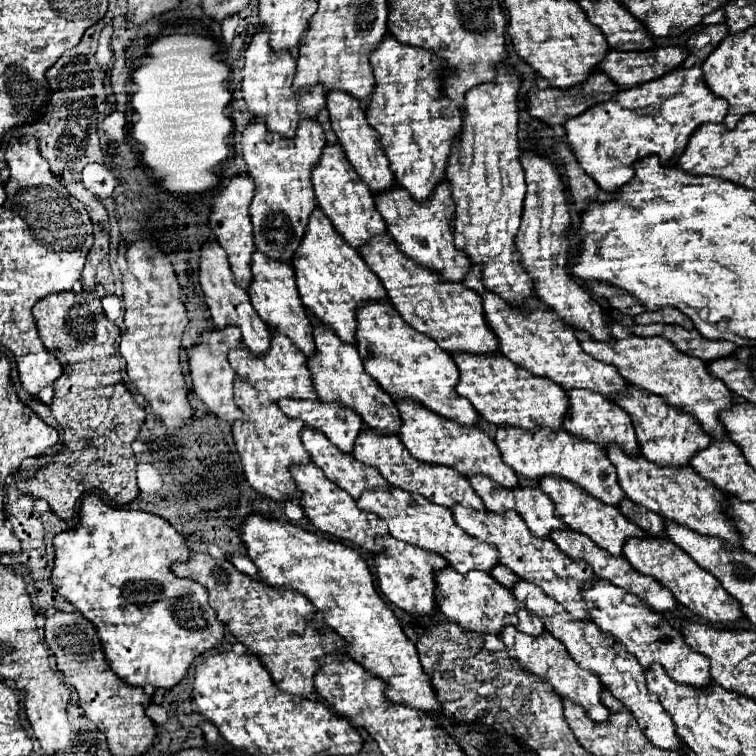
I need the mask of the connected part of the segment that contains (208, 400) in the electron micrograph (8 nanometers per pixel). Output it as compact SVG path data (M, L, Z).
M225 327L223 331L211 331L203 333L201 341L191 347L189 351L189 371L191 371L191 383L193 383L193 393L207 405L207 409L217 415L219 419L227 423L243 421L245 415L243 411L233 403L233 381L235 381L235 371L231 369L227 361L227 353L235 347L243 345L239 329L237 327Z

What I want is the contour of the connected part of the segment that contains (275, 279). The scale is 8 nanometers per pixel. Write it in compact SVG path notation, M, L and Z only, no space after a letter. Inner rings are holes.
M259 251L253 253L251 259L251 271L253 271L253 281L249 287L249 299L259 313L259 317L273 329L279 331L281 335L287 335L307 357L315 355L315 343L313 343L313 325L307 317L307 311L303 307L303 301L297 293L295 285L295 275L293 267L287 265L283 267L281 263L275 263L275 259L267 259L267 255L259 255Z

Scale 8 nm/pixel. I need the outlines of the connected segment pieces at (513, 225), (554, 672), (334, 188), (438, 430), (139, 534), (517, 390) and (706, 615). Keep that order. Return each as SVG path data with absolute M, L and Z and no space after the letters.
M505 65L499 67L499 79L495 83L483 83L467 91L465 99L465 119L461 131L461 145L453 151L451 163L447 167L447 181L455 201L455 247L463 251L473 265L481 267L483 285L487 291L499 295L513 307L523 307L531 291L531 279L523 275L519 267L519 255L515 255L515 235L521 221L523 197L525 197L525 179L523 167L519 163L519 143L517 143L517 89L519 75L511 73Z
M509 627L507 631L503 631L501 635L509 657L515 657L517 663L531 675L547 681L553 691L561 697L561 699L571 699L575 705L583 707L587 711L587 717L603 723L609 719L609 709L603 705L601 701L601 693L603 693L603 685L599 683L599 679L595 679L595 675L591 675L589 671L583 671L567 653L567 649L563 647L563 643L559 643L551 633L543 633L539 635L539 639L531 637L531 635L523 635L521 631L515 631L515 627Z
M327 145L323 149L321 161L311 171L311 181L313 181L317 205L329 217L335 231L343 237L343 241L347 245L351 245L353 249L361 249L373 237L381 237L387 233L383 217L375 209L375 197L371 195L369 187L365 183L361 183L359 175L353 171L351 163L347 161L347 157L339 145Z
M397 403L397 407L403 421L399 429L399 439L403 441L403 445L415 459L423 463L431 463L431 465L447 465L465 477L485 475L497 485L507 489L519 487L515 471L511 471L511 467L507 467L499 459L497 445L481 429L467 431L467 427L455 427L455 423L451 423L449 419L443 419L431 411L425 411L417 403Z
M91 495L83 499L77 529L59 533L53 539L53 547L53 585L83 617L95 623L109 667L127 685L173 689L187 675L195 657L221 643L225 625L207 603L207 589L195 581L179 579L171 571L175 561L189 559L189 547L183 535L177 533L165 519L143 511L113 509L97 495Z
M453 355L461 379L457 383L457 393L471 401L477 413L495 425L519 427L525 431L535 429L561 429L563 419L569 411L567 393L549 379L535 377L515 363L507 361L507 357L499 355L499 359L479 359L477 355Z
M649 537L631 539L631 543L627 543L627 551L623 551L623 557L641 575L655 577L663 587L667 587L673 593L673 597L681 605L685 605L687 609L691 609L695 615L703 617L705 621L717 623L717 625L731 625L743 617L739 601L735 597L731 597L711 573L707 573L693 559L689 559L689 555L683 549L679 549L673 541L649 539Z

